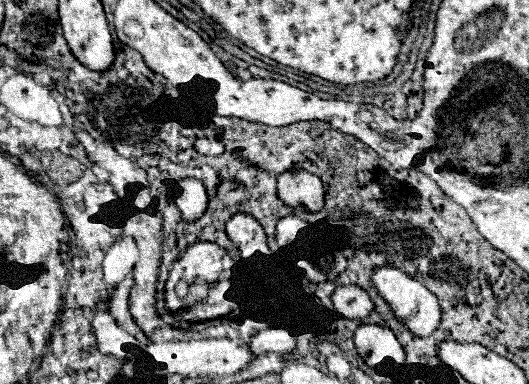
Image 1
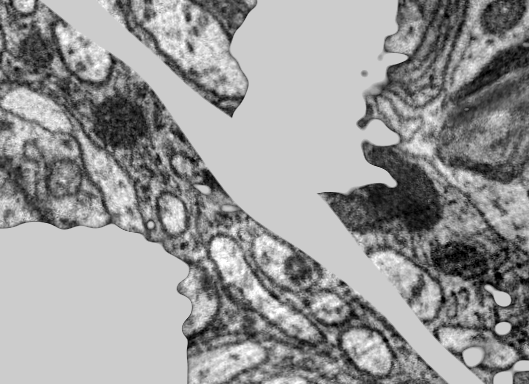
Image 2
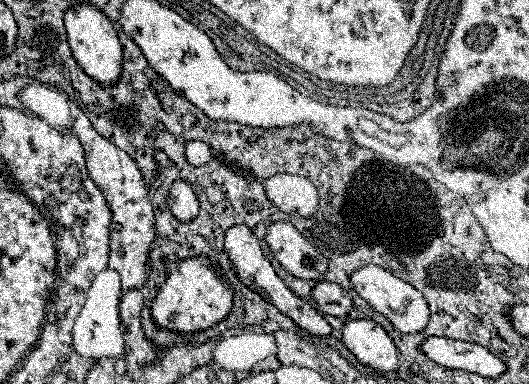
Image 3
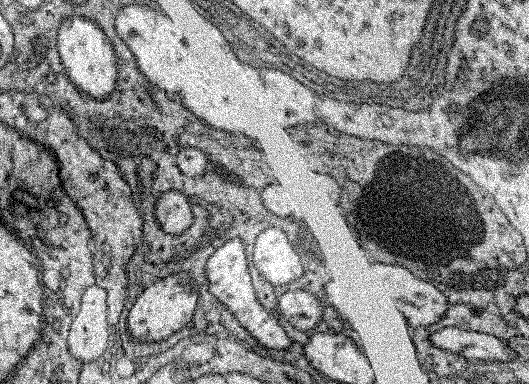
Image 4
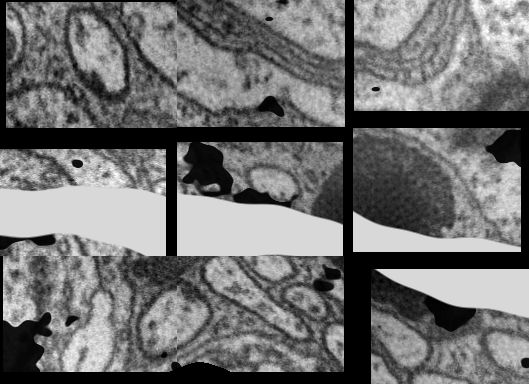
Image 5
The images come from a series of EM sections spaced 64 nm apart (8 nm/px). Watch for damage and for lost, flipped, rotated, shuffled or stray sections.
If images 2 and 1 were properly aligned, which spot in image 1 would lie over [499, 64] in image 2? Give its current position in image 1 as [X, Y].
[480, 82]

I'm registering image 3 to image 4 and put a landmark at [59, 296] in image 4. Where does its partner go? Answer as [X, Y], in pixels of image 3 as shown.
[63, 289]

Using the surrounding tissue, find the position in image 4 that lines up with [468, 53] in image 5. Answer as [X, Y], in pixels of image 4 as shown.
[466, 80]

